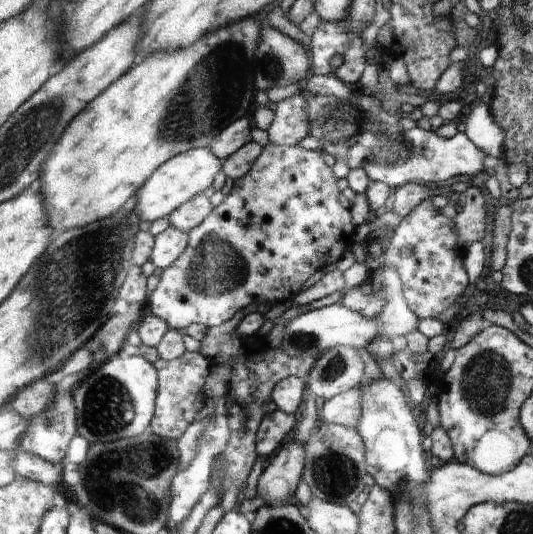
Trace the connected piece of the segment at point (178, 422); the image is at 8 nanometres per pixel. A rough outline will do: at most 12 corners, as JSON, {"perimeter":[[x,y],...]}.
{"perimeter":[[189,351],[161,370],[153,434],[179,438],[197,419],[195,401],[210,374]]}

